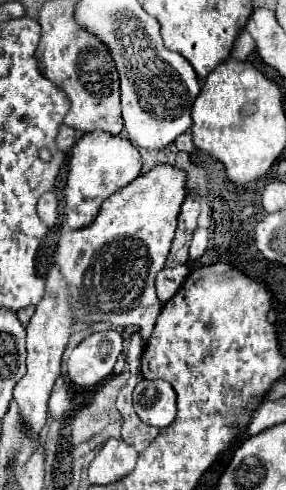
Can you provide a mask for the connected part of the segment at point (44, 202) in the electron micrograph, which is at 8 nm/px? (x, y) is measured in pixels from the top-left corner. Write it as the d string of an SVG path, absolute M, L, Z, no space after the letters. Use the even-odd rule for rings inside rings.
M52 191L44 193L38 201L38 217L48 225L52 227L54 221L56 221L56 211L58 211L58 201L56 201L56 195Z

